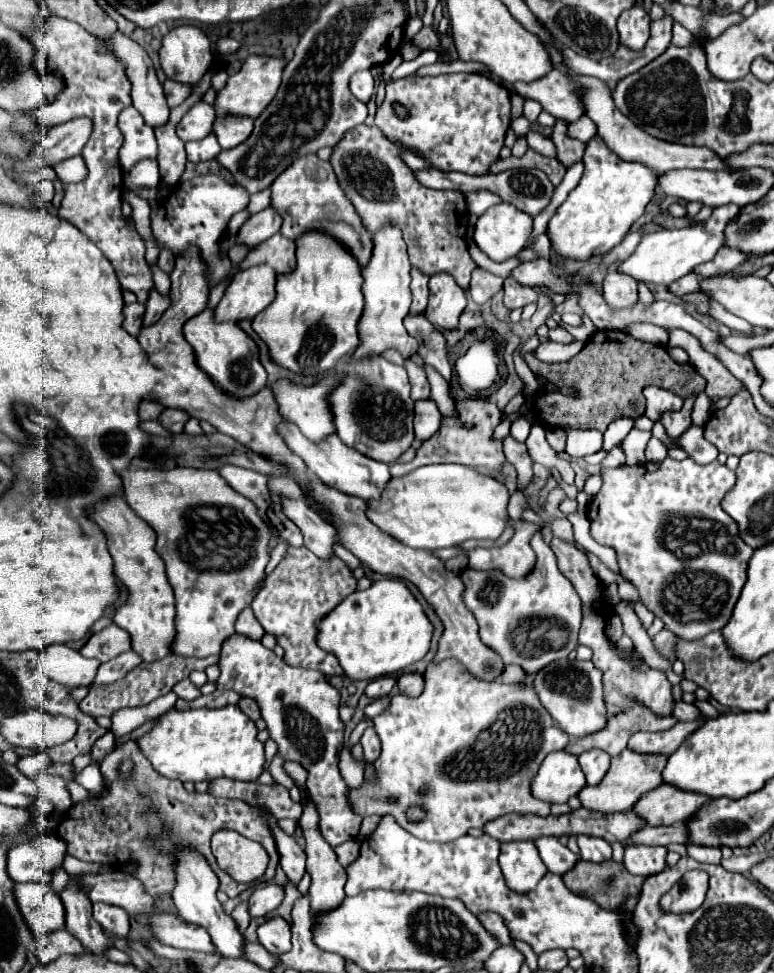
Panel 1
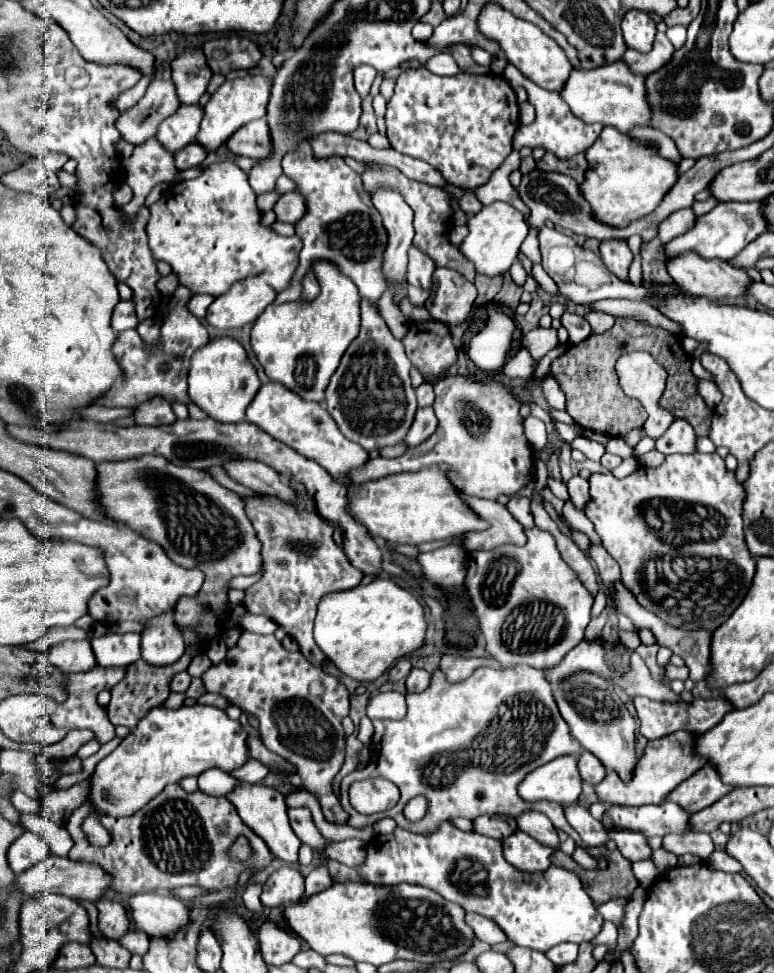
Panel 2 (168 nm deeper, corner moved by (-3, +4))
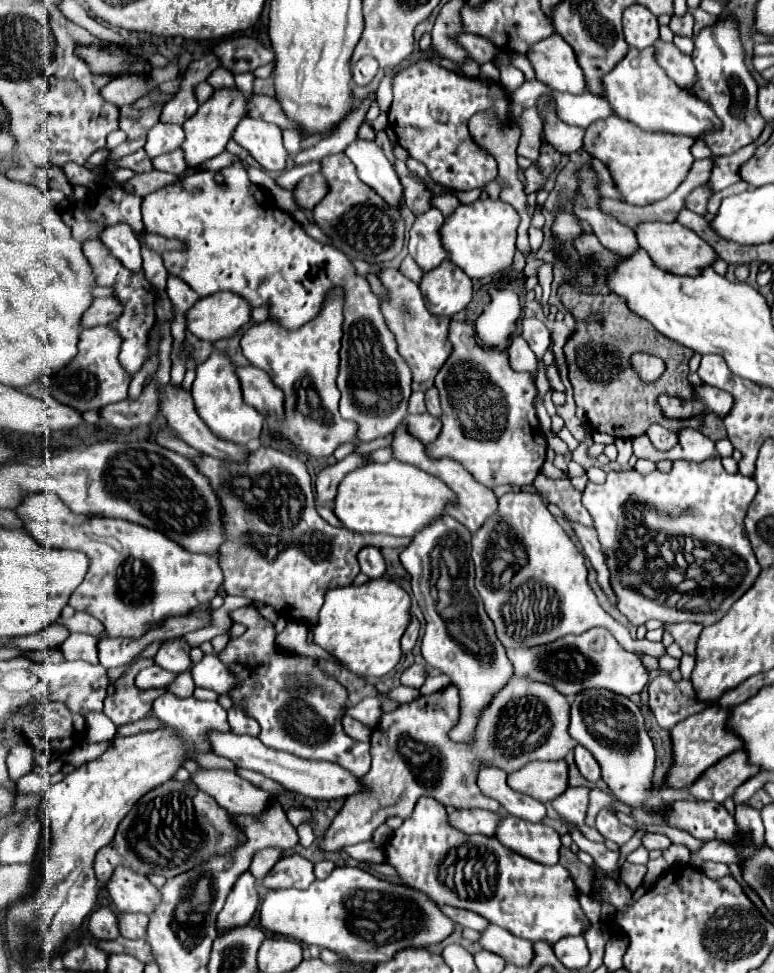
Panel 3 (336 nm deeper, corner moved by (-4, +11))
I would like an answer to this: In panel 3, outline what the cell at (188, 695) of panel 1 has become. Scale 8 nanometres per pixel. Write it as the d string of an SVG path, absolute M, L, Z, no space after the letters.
M150 666L150 668L144 668L138 676L136 676L136 686L142 688L142 690L148 690L148 688L166 688L170 682L176 680L176 672L168 672L160 666Z

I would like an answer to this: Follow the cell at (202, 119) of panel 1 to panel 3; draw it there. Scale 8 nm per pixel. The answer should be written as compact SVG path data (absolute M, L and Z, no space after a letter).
M158 122L150 132L148 132L148 142L144 146L146 154L150 158L156 158L164 152L172 152L180 148L184 142L184 130L182 124L166 124Z

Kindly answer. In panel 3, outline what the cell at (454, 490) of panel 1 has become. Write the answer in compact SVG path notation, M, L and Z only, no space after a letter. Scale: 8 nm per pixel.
M398 460L368 464L346 474L334 498L334 512L342 526L352 532L414 536L446 514L448 504L458 504L456 494L436 476Z

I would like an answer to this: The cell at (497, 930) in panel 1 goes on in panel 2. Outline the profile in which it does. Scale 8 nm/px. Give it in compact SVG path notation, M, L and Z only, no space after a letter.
M467 913L465 919L467 919L467 925L475 931L475 937L479 941L485 941L489 945L505 943L507 941L507 937L503 935L503 931L491 919L485 919L485 917L477 915L477 913Z

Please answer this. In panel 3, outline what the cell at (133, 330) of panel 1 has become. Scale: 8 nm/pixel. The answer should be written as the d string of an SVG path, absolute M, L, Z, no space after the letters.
M116 296L110 298L96 298L92 308L88 308L88 312L84 314L84 328L92 328L92 326L100 326L100 324L112 324L120 318L120 314L124 312L122 302Z

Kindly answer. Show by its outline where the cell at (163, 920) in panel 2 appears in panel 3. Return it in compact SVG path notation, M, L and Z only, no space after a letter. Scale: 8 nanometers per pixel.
M120 868L106 888L118 912L140 912L150 916L162 902L160 890L148 878L128 872L128 868Z

